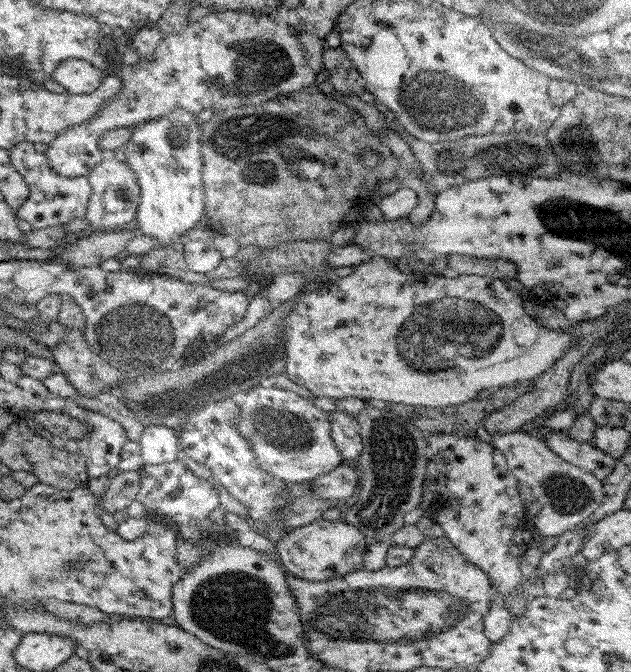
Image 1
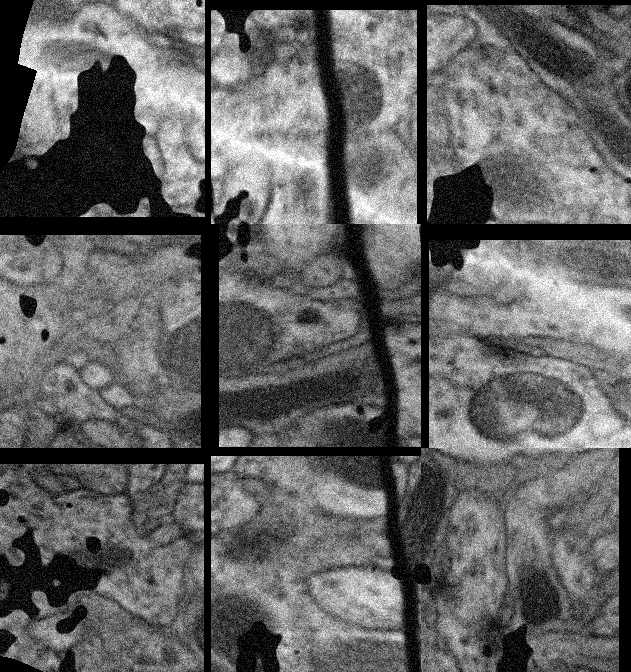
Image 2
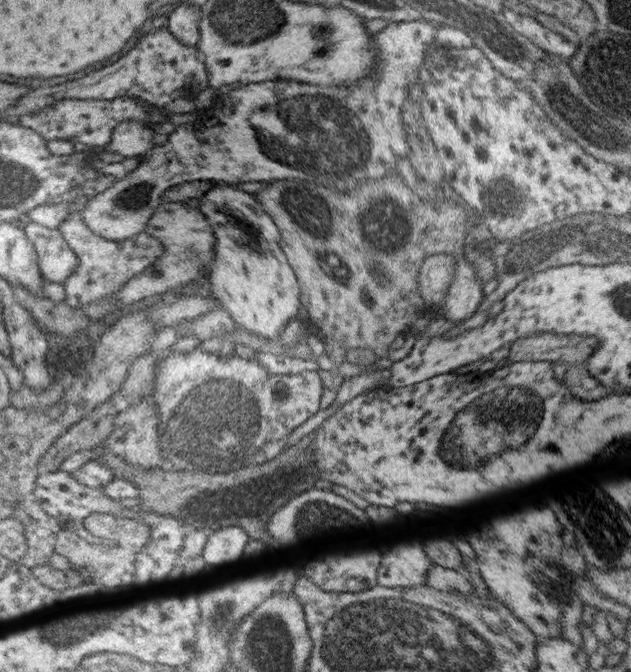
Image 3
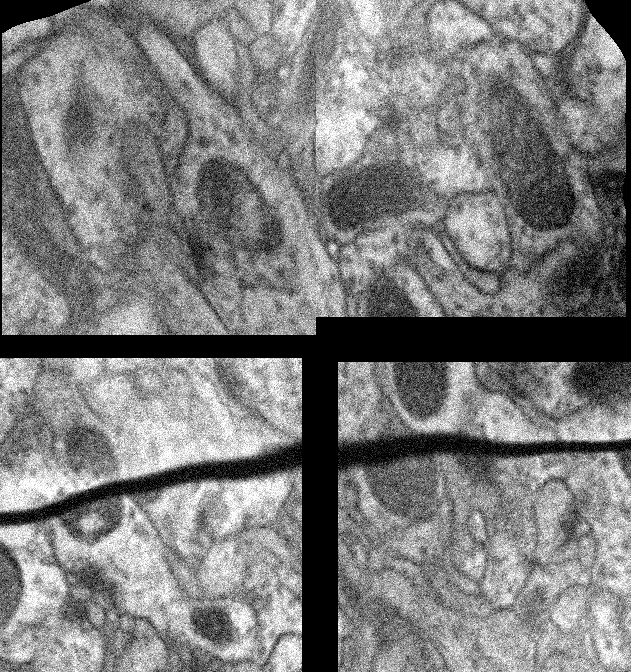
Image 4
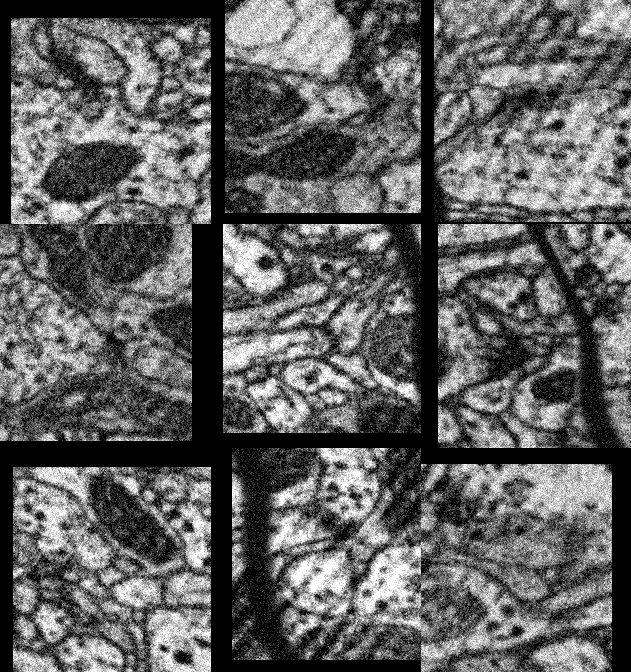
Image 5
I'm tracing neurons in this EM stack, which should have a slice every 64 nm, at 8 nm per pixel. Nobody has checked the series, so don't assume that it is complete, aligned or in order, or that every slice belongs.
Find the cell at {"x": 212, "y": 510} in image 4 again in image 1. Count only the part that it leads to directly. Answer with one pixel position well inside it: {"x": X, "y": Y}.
{"x": 165, "y": 154}

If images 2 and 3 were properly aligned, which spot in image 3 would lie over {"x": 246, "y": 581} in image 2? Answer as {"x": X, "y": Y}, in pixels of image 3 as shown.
{"x": 263, "y": 589}

